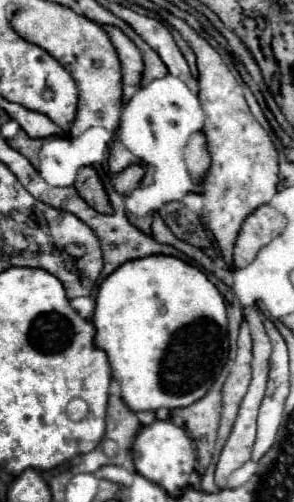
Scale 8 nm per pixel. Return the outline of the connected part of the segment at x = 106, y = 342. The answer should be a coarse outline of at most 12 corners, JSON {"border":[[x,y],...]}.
{"border":[[130,260],[92,324],[132,412],[200,400],[228,356],[198,268]]}

